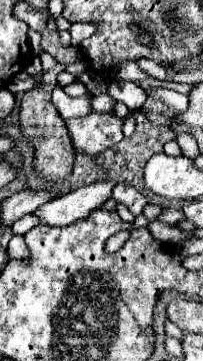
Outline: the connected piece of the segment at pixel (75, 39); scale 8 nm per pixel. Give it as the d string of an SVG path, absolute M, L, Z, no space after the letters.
M72 24L70 28L70 34L72 34L72 46L80 46L82 40L86 40L88 36L92 36L96 32L96 26L94 24Z

